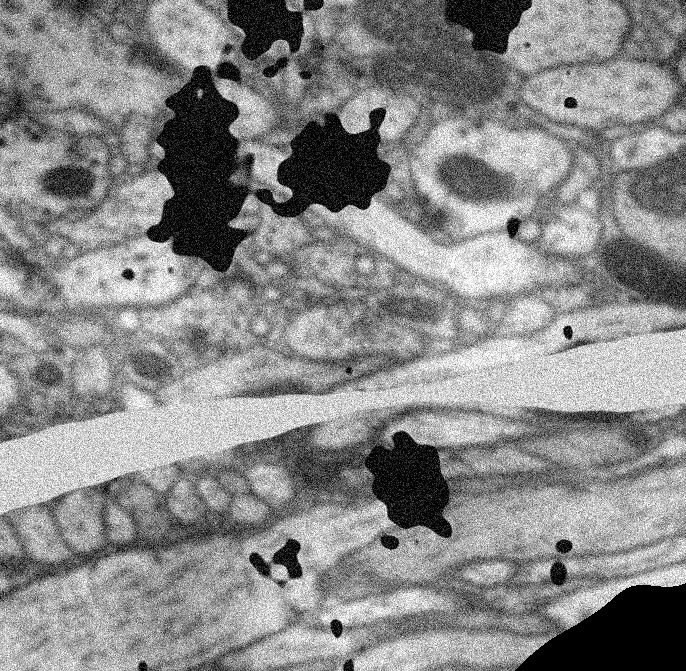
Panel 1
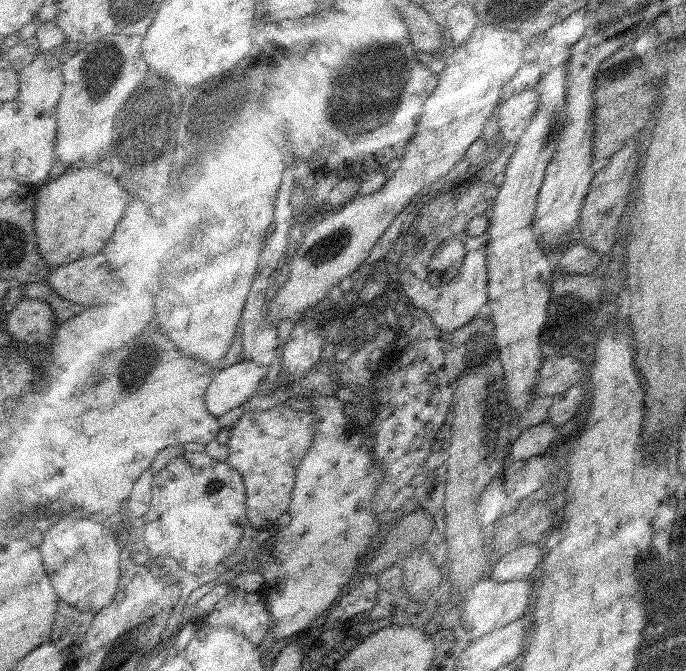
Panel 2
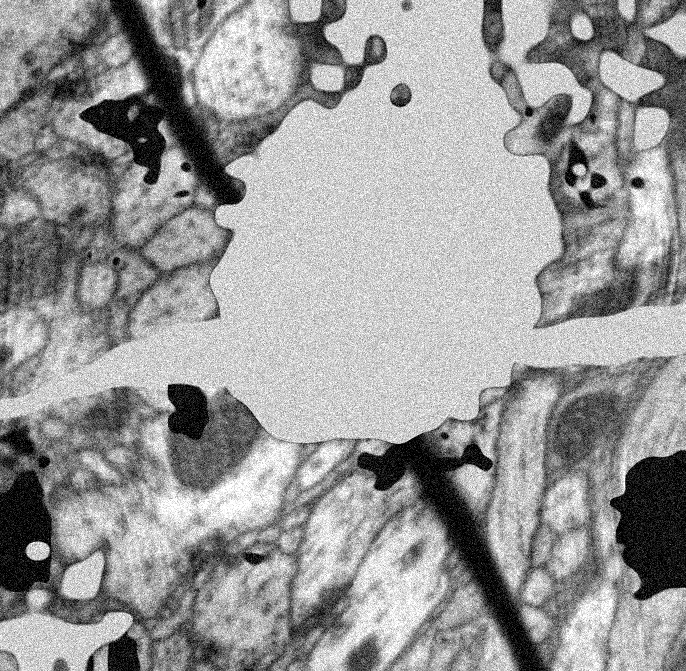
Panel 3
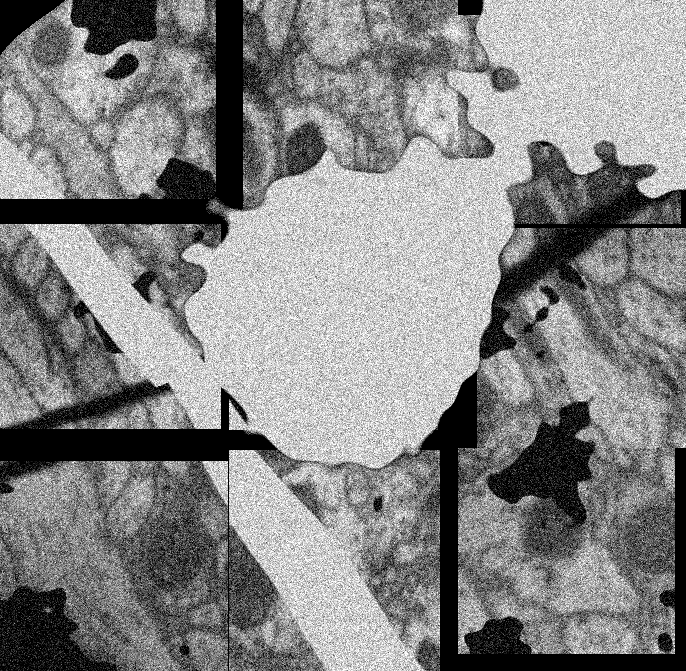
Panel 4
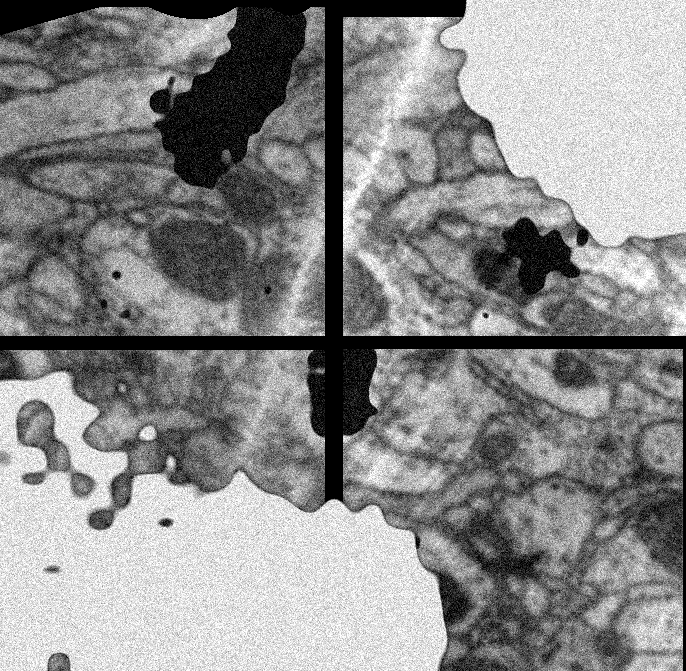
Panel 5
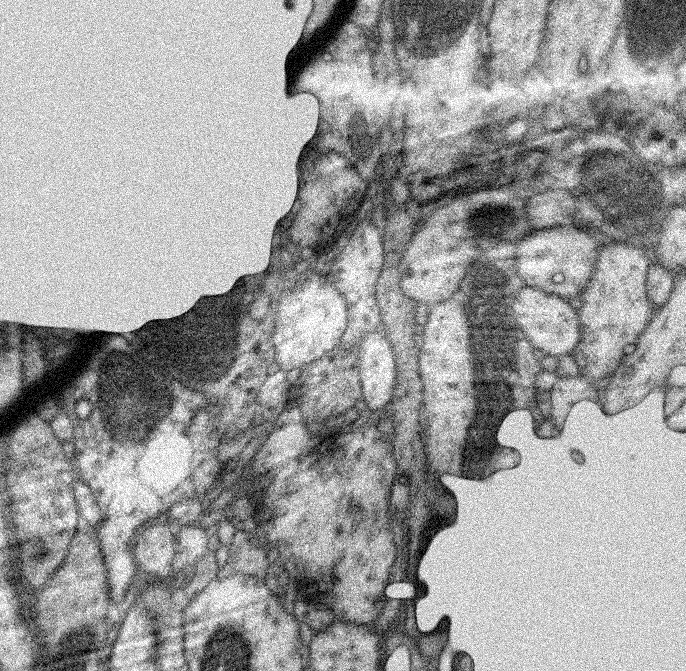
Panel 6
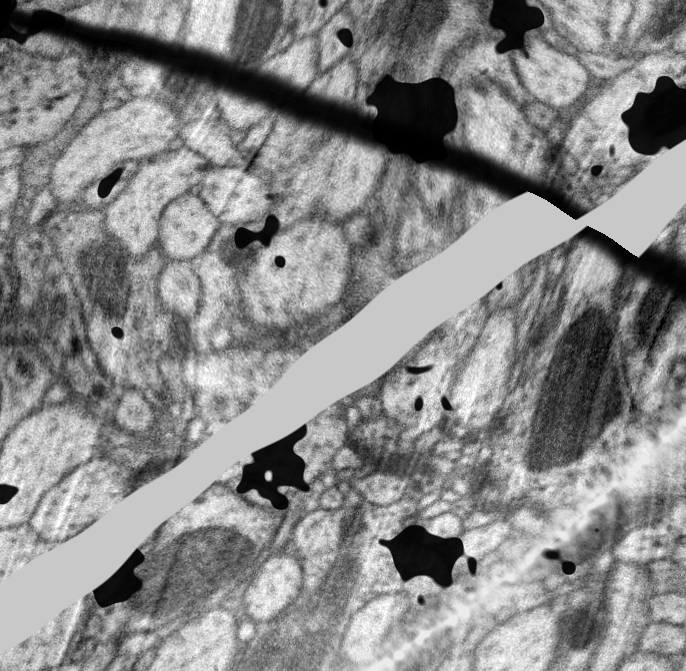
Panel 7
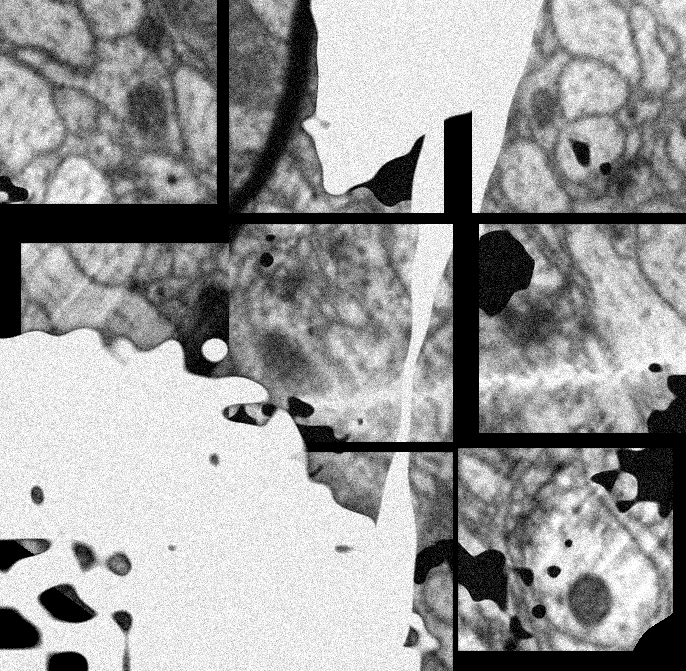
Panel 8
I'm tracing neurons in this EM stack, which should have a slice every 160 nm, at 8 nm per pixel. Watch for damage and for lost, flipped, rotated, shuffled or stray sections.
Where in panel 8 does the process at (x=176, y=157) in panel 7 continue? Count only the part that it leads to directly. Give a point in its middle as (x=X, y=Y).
(x=584, y=21)

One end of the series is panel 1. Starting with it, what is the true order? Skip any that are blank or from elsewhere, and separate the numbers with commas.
1, 2, 3, 4, 5, 6, 7, 8

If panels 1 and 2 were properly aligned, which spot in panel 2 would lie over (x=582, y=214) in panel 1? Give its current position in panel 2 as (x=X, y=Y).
(x=440, y=29)

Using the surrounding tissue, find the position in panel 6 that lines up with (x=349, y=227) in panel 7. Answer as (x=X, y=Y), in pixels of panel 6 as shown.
(x=426, y=324)

